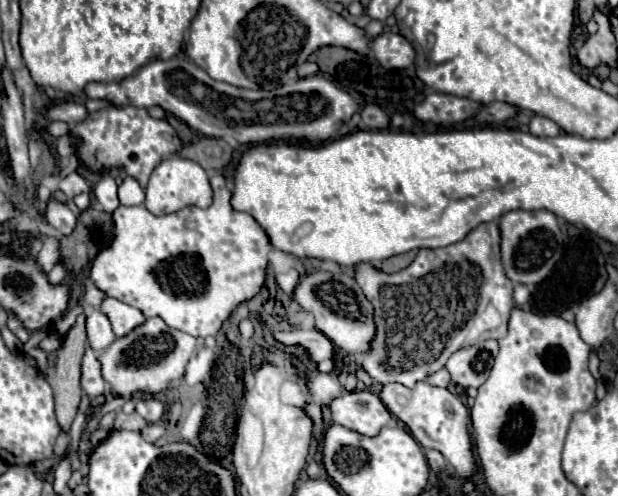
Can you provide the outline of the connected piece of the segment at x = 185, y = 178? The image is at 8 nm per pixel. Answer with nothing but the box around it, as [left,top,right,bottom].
[146,155,212,215]

